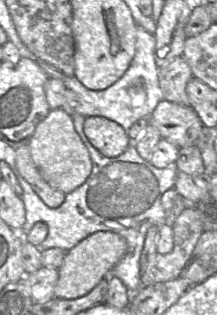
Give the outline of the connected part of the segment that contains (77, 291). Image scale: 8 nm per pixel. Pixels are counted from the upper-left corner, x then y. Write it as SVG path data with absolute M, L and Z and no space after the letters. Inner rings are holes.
M98 231L70 249L59 267L59 278L54 297L76 299L89 293L103 278L109 276L112 268L123 258L127 251L125 239L117 233Z

